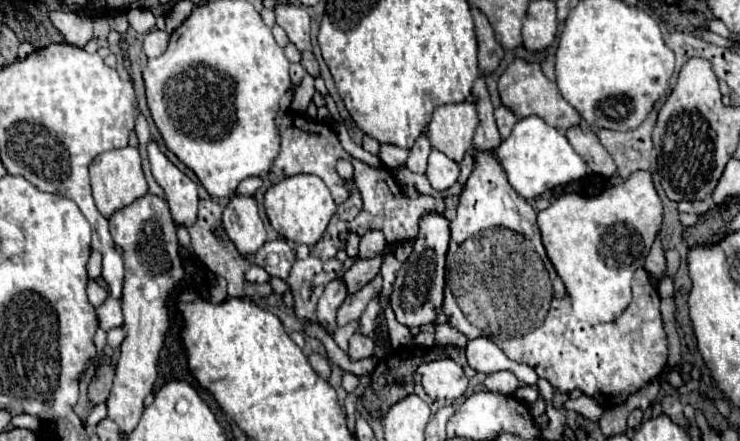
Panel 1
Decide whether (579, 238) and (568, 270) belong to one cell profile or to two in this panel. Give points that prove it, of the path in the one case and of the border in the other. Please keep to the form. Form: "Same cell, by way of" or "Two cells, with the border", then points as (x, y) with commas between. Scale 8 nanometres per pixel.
Same cell, by way of (573, 254)

